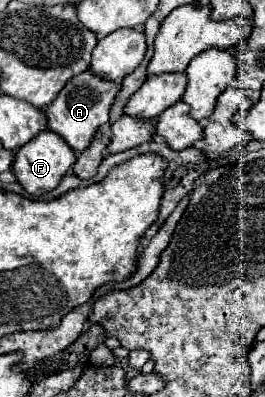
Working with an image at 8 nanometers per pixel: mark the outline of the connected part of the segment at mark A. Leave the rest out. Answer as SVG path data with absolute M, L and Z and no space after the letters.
M90 71L74 75L74 79L66 83L66 87L58 93L58 97L44 111L48 117L48 129L64 137L74 153L82 153L90 145L98 127L108 123L108 113L118 91L120 91L120 83L100 79L92 75Z

